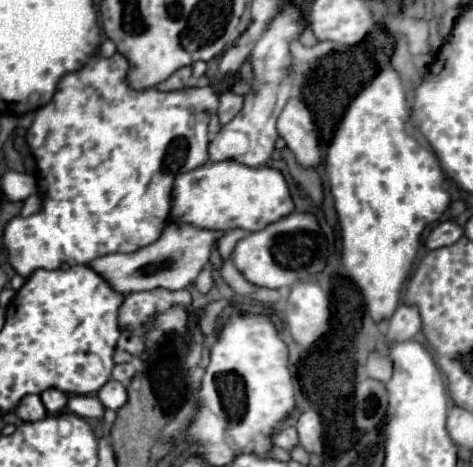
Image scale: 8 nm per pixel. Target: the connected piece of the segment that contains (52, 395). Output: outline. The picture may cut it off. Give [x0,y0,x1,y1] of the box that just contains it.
[41,390,69,414]

